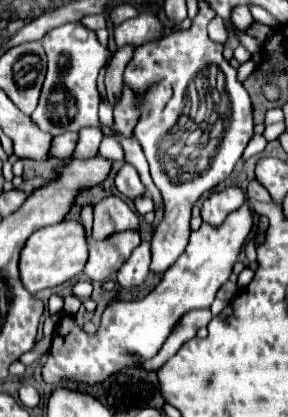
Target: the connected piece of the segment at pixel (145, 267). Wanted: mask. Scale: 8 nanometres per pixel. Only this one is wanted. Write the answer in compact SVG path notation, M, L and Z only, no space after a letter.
M142 241L142 245L136 247L134 253L130 255L130 259L120 267L120 271L118 271L118 283L122 287L142 287L146 283L148 275L150 275L150 245L146 241Z

